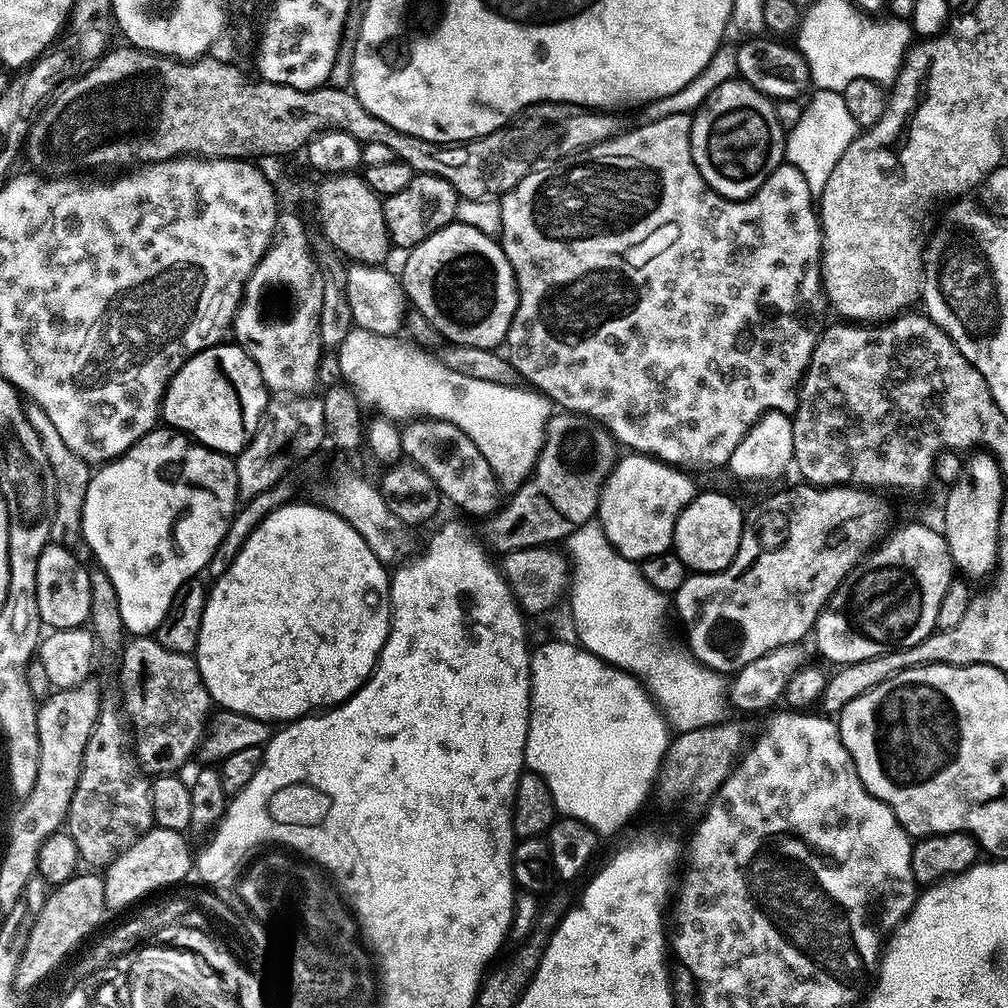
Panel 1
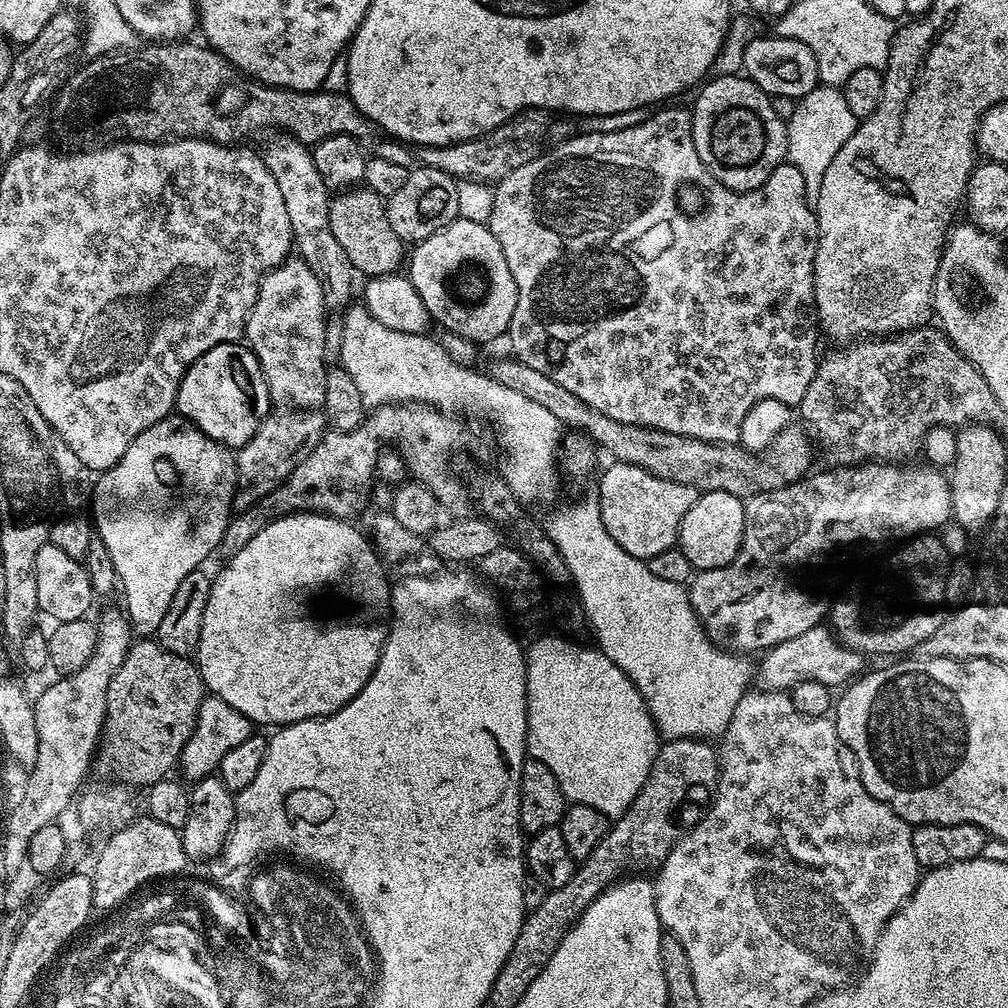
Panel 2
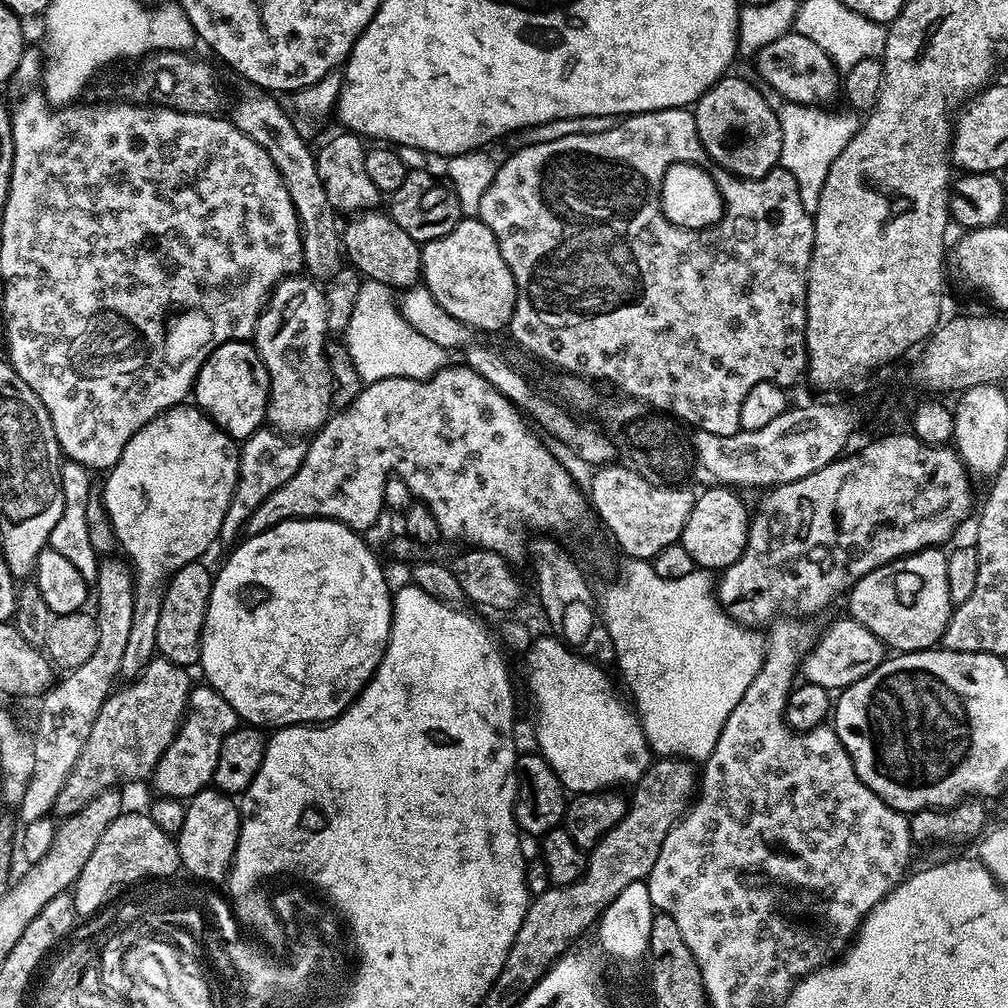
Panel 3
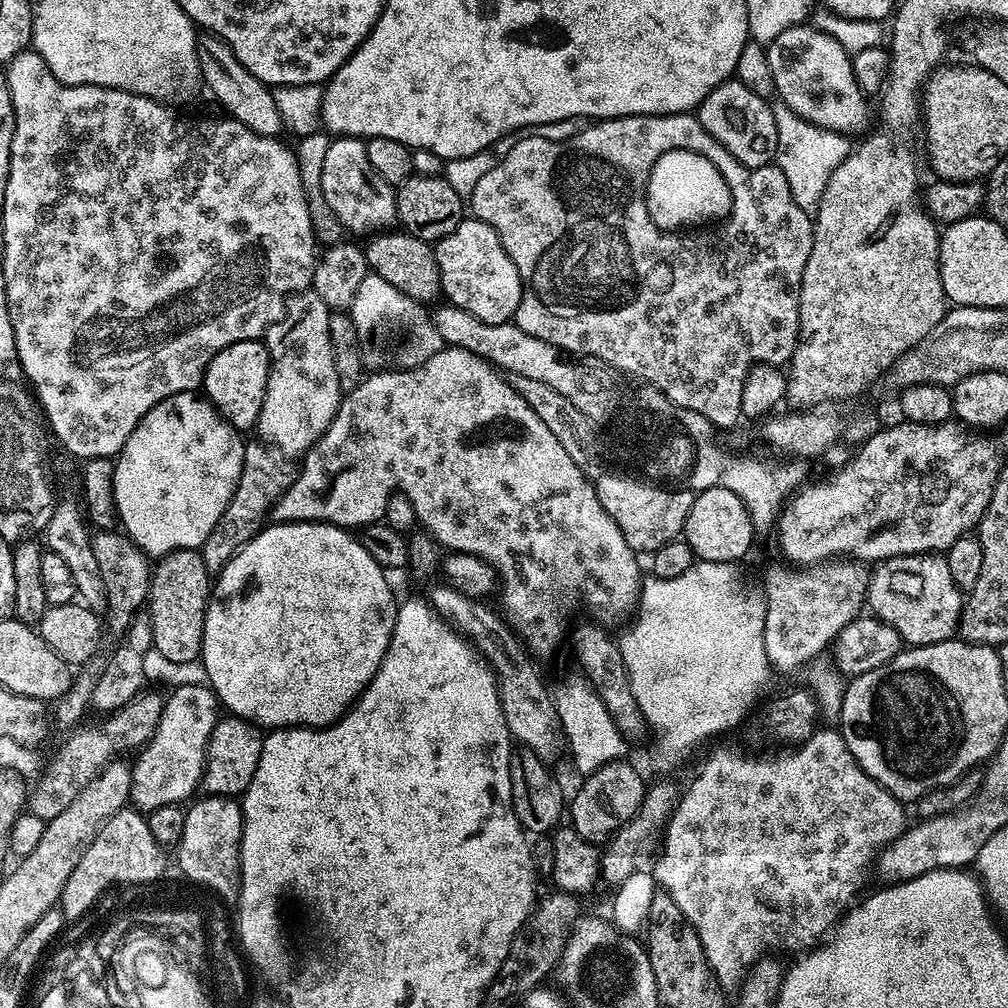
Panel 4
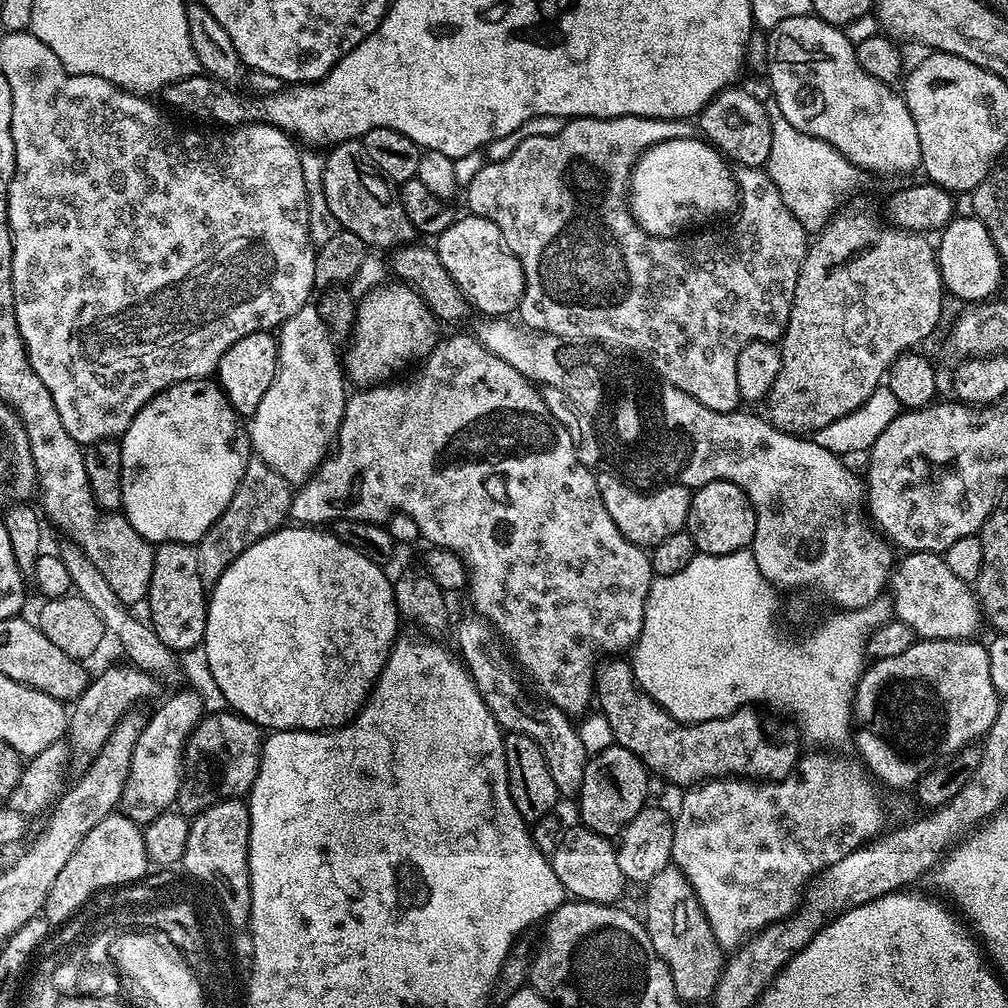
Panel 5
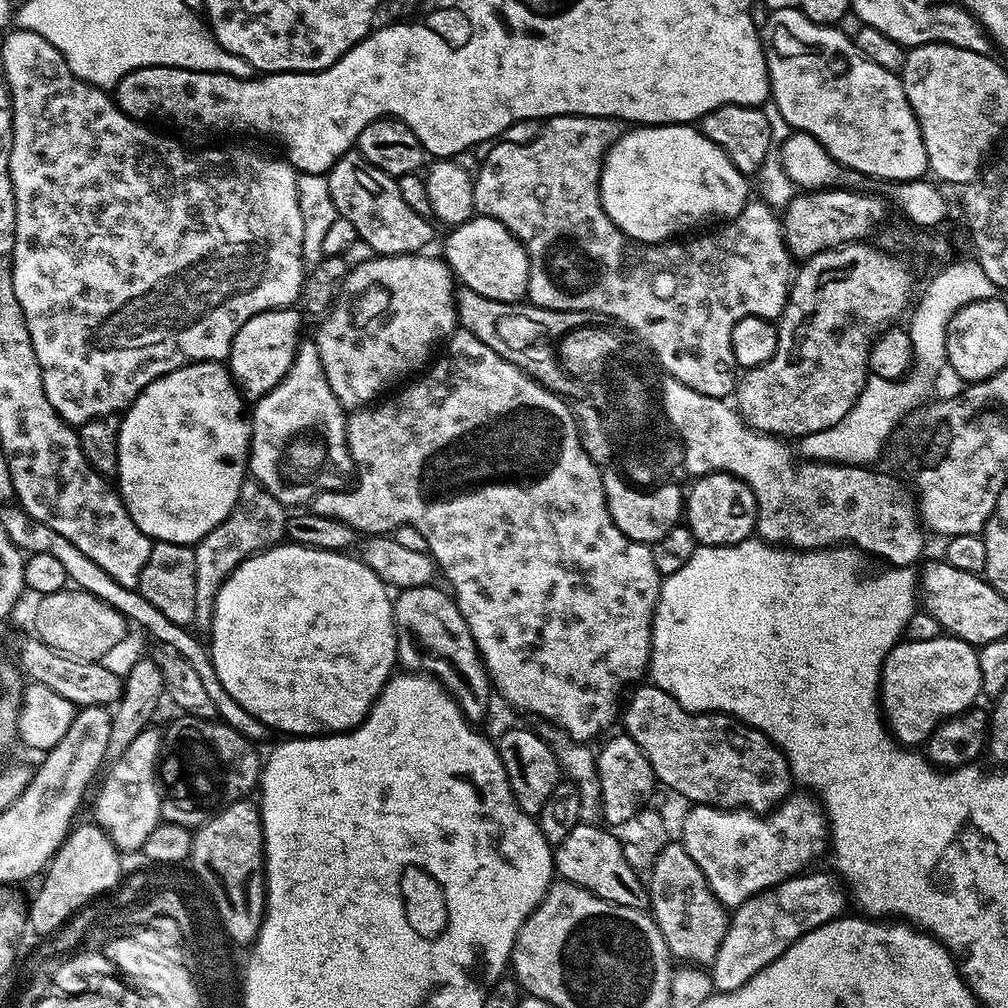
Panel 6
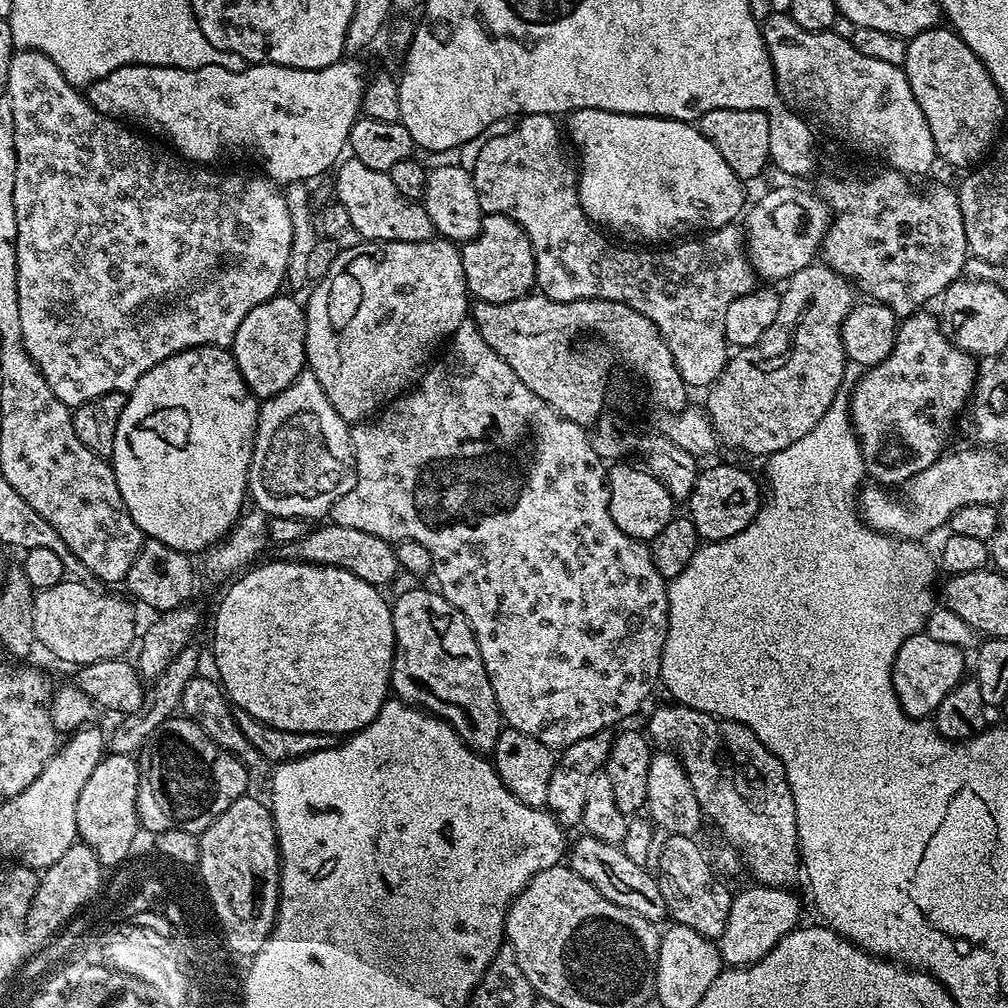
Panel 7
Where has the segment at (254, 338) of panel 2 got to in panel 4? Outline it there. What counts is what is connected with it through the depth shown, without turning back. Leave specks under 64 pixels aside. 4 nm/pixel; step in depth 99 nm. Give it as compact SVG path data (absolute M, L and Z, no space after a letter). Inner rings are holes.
M305 290L287 301L283 318L267 330L268 385L258 433L281 457L303 457L322 438L340 409L342 393L338 370L334 370L329 315L326 302L313 290Z

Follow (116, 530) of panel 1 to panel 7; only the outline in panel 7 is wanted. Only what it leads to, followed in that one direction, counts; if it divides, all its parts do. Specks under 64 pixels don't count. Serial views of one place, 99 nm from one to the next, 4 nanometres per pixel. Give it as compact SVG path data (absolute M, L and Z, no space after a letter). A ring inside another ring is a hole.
M203 344L200 348L188 348L184 352L158 362L158 366L146 370L146 374L138 378L131 392L127 393L127 398L126 406L122 410L122 418L118 418L118 430L114 434L114 450L110 457L112 473L116 475L118 490L122 494L124 504L145 537L162 542L180 552L203 553L230 531L236 519L240 517L240 509L245 507L248 492L248 467L252 461L252 448L256 444L256 427L260 421L261 401L246 386L231 351L213 344Z

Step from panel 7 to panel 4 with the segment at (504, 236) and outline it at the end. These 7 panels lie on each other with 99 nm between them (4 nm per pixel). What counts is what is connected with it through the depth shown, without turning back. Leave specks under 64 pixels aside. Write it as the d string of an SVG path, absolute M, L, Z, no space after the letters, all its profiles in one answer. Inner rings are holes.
M466 218L454 234L435 241L434 251L440 271L440 290L447 303L487 324L506 324L515 317L524 285L498 234L490 226Z

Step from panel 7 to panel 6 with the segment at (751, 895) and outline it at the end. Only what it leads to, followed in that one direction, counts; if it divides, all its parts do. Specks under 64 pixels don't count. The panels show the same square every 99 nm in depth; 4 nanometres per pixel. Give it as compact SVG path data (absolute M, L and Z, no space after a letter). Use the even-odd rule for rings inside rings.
M812 871L792 876L773 889L752 896L734 909L728 921L726 938L722 938L722 946L718 946L718 954L710 965L712 986L716 992L738 990L750 982L758 970L770 966L770 962L781 956L795 940L837 919L845 911L845 885L831 871Z

